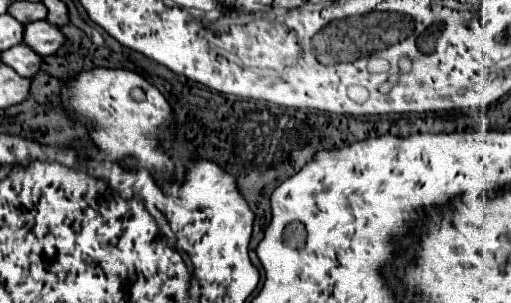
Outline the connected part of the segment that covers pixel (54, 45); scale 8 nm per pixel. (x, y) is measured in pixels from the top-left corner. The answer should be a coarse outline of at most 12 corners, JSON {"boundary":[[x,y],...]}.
{"boundary":[[49,20],[25,26],[25,44],[53,56],[65,34]]}

